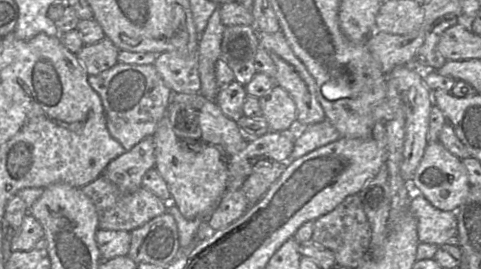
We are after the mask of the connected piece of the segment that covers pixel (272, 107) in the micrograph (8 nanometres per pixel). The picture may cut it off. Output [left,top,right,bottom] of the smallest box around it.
[258,85,297,132]

